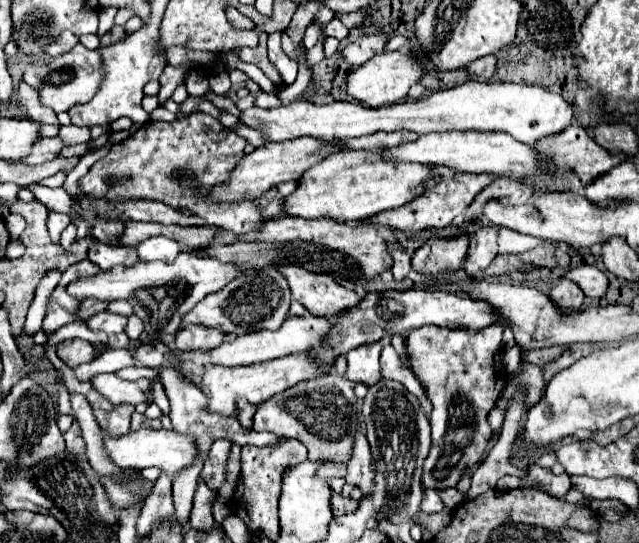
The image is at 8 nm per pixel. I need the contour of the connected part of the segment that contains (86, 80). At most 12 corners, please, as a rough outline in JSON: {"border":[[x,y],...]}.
{"border":[[132,17],[100,47],[78,43],[50,63],[34,63],[26,81],[56,113],[88,103],[102,81],[102,51],[137,31]]}

